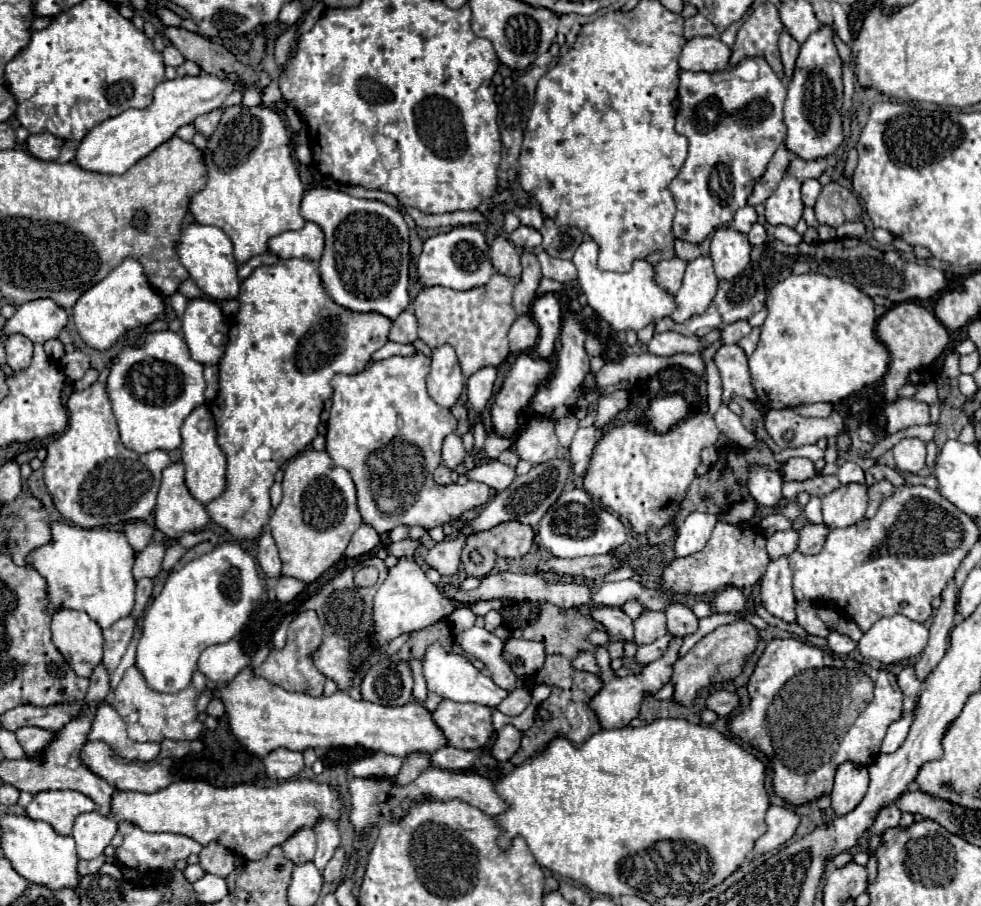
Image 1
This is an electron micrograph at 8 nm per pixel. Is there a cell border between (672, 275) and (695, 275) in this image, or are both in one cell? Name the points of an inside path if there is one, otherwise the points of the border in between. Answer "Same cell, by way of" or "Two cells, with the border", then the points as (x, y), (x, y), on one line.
Two cells, with the border (673, 295), (676, 295), (676, 292), (678, 292), (678, 290), (681, 288), (682, 278), (687, 263)

